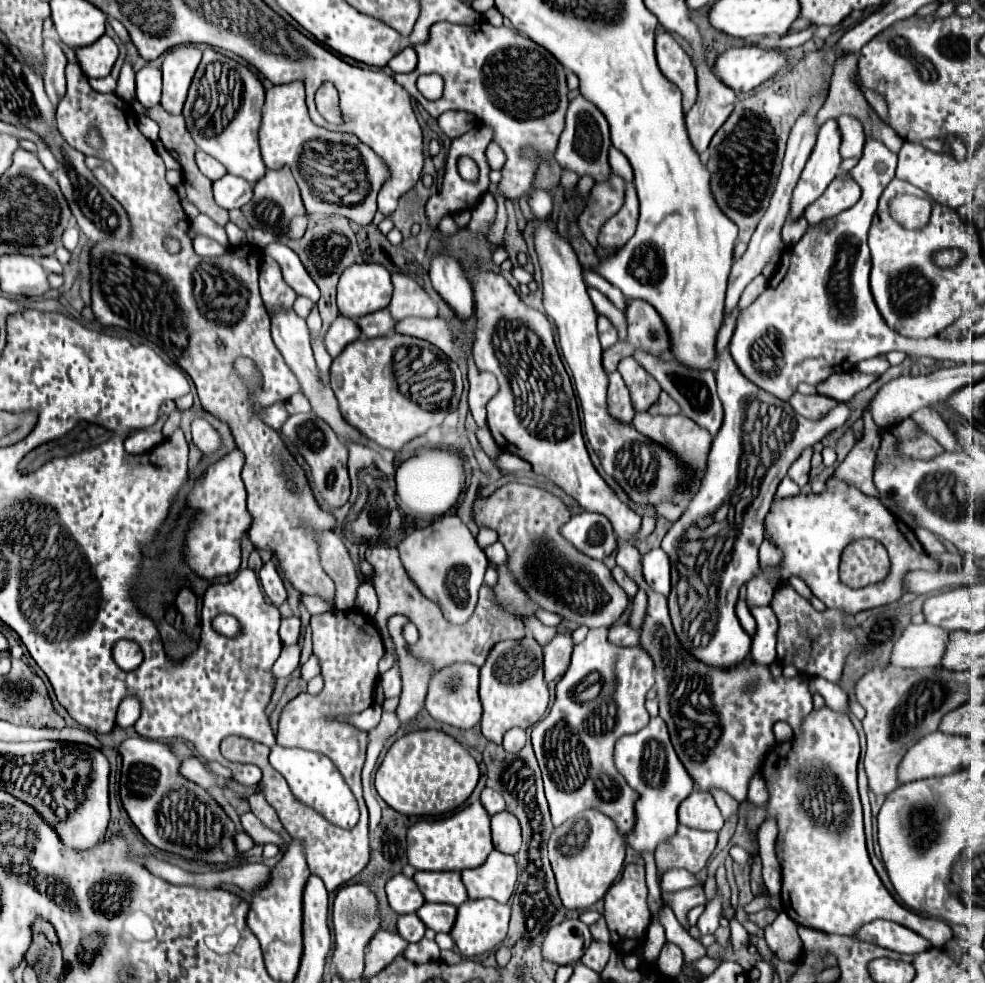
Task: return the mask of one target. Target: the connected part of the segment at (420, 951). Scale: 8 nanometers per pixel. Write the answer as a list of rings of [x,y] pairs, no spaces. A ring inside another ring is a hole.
[[[424,937],[417,943],[410,943],[404,956],[412,962],[426,963],[440,958],[440,948],[434,940],[428,940]]]

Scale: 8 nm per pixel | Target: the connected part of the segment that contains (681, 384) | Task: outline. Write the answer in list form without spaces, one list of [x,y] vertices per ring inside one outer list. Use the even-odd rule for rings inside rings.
[[[634,351],[632,357],[646,369],[646,373],[650,373],[660,383],[660,387],[668,395],[672,395],[680,403],[682,415],[690,417],[700,427],[708,429],[710,435],[718,433],[718,429],[722,425],[722,403],[716,395],[716,379],[714,379],[712,369],[694,369],[694,367],[688,367],[680,361],[662,361],[660,357],[650,355],[646,351]]]

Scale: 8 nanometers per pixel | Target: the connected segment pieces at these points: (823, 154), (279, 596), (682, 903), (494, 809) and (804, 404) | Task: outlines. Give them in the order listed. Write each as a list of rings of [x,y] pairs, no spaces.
[[[836,119],[826,121],[818,131],[816,147],[802,171],[802,177],[794,189],[788,219],[798,219],[804,209],[816,201],[830,181],[840,173],[842,157],[838,153],[840,147],[840,131]]]
[[[274,561],[264,563],[258,575],[260,575],[260,583],[262,583],[265,595],[270,597],[270,601],[274,605],[280,605],[282,601],[286,601],[286,587],[284,587],[284,581],[282,581]]]
[[[703,886],[676,892],[672,897],[668,895],[666,899],[670,901],[674,915],[678,917],[678,921],[680,921],[684,927],[688,927],[688,925],[686,925],[686,913],[688,913],[692,907],[696,907],[696,905],[704,905],[704,903],[706,903]]]
[[[484,789],[482,795],[480,795],[480,801],[482,801],[482,805],[486,807],[486,811],[488,811],[490,815],[500,813],[500,811],[504,809],[504,799],[502,799],[502,795],[500,795],[498,791],[494,791],[494,789]]]
[[[794,393],[792,397],[790,397],[790,405],[792,405],[792,409],[798,413],[798,415],[802,415],[802,417],[806,417],[806,419],[820,419],[820,417],[824,417],[834,405],[836,405],[836,401],[834,399],[830,399],[830,397],[824,397],[824,395],[802,395],[802,393]]]

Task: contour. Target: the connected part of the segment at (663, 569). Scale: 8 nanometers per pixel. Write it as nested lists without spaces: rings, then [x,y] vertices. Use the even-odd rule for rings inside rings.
[[[652,549],[642,559],[644,565],[644,581],[654,593],[668,595],[670,593],[670,561],[662,549]]]

